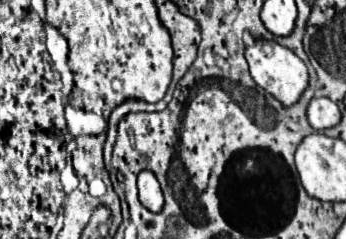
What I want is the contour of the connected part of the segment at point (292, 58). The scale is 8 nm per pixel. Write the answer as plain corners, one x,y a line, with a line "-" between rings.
256,38
252,46
246,46
244,54
246,54
248,66
250,66
250,74
252,74
254,82
260,88
270,92
284,106
290,106
290,104
294,104
300,98
302,90
308,84
308,70
306,70
306,64
290,48
286,48
286,46
282,46
282,44
274,42
274,40

